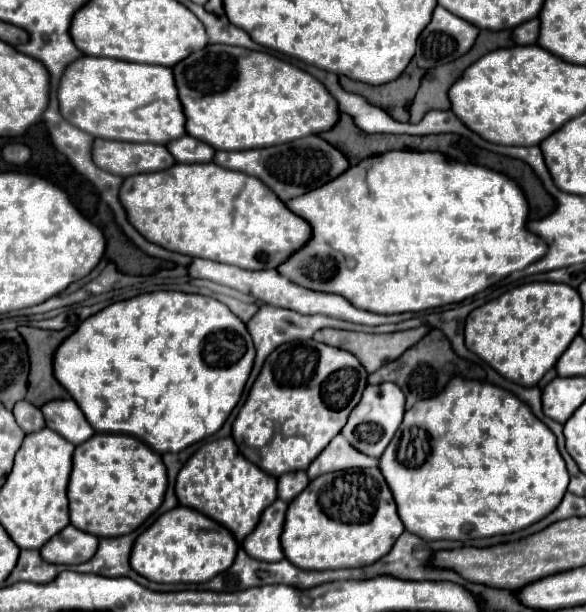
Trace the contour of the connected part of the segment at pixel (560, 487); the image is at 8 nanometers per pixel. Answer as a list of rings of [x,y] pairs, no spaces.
[[[453,378],[453,382],[449,382],[449,386],[445,386],[445,390],[441,394],[421,400],[421,402],[417,402],[417,406],[413,406],[413,410],[405,412],[405,418],[403,418],[397,434],[393,436],[393,440],[385,448],[383,456],[379,458],[379,470],[385,476],[389,488],[393,490],[393,498],[399,508],[399,518],[403,520],[405,528],[423,540],[465,542],[465,540],[489,538],[489,536],[497,536],[497,534],[511,534],[511,532],[523,530],[523,528],[539,522],[541,518],[545,518],[545,514],[549,514],[551,510],[555,510],[557,502],[561,502],[561,498],[565,496],[567,486],[569,486],[569,472],[557,450],[555,436],[539,418],[533,416],[529,406],[525,402],[521,402],[519,398],[515,398],[513,394],[509,394],[507,390],[501,390],[493,384],[477,382],[477,380],[463,380],[463,378]]]

